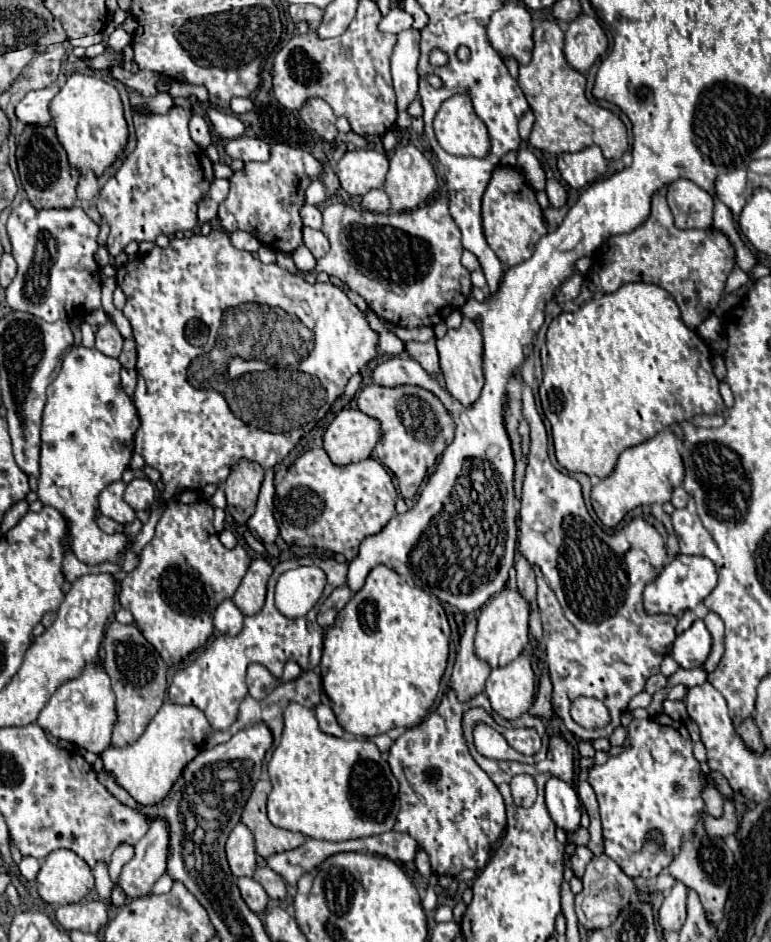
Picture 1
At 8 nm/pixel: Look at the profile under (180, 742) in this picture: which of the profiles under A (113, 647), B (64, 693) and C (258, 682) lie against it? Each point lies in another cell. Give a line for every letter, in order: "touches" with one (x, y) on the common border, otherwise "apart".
A: touches (143, 730)
B: touches (104, 750)
C: apart

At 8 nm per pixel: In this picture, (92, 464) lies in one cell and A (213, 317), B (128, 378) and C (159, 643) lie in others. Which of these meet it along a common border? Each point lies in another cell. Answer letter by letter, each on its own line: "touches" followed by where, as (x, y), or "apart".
A: touches (138, 425)
B: touches (121, 386)
C: touches (137, 566)

